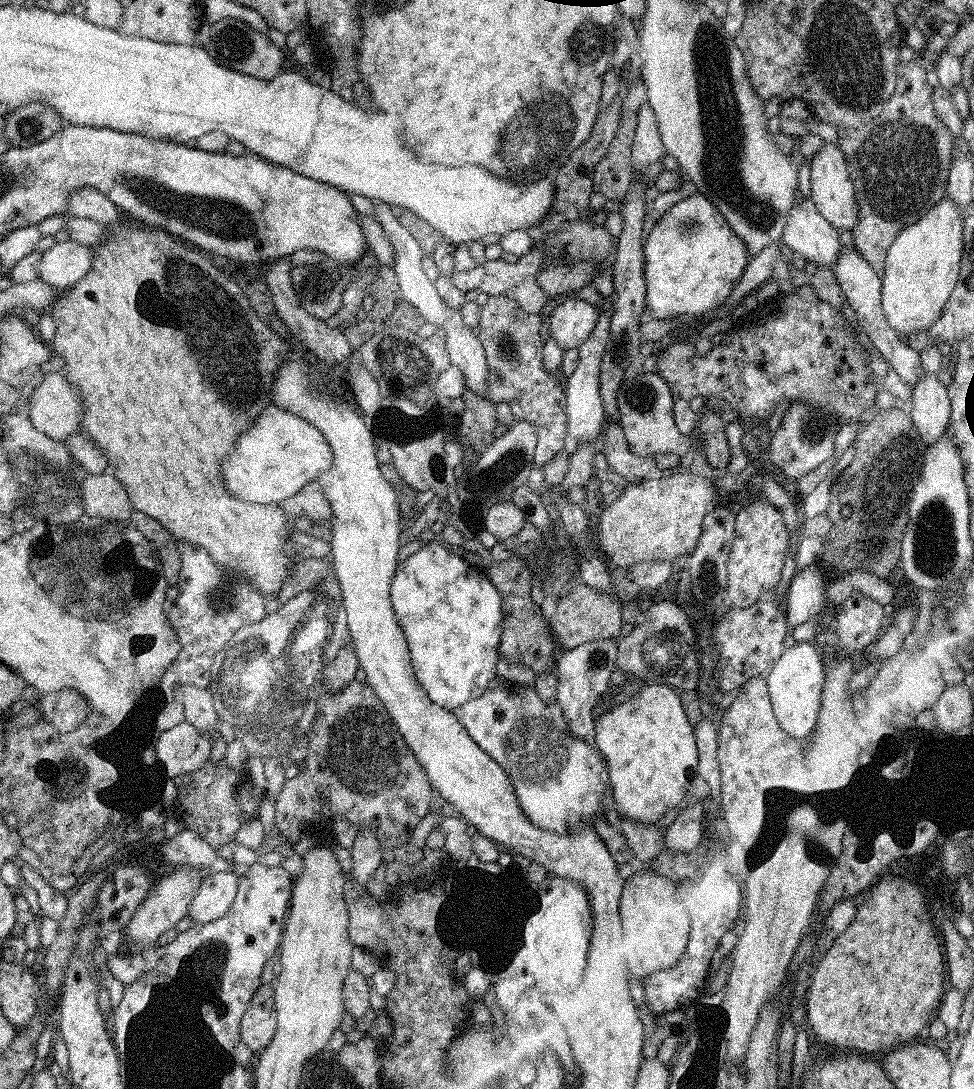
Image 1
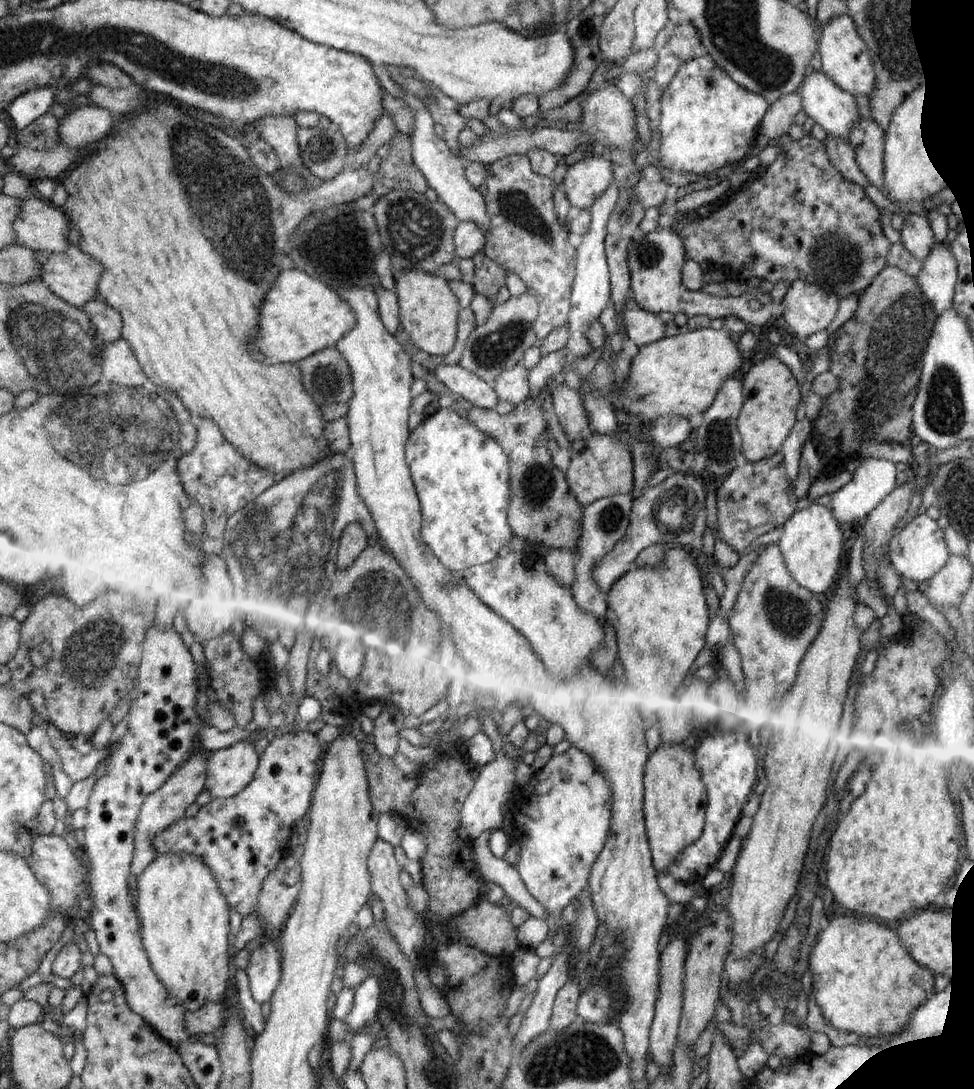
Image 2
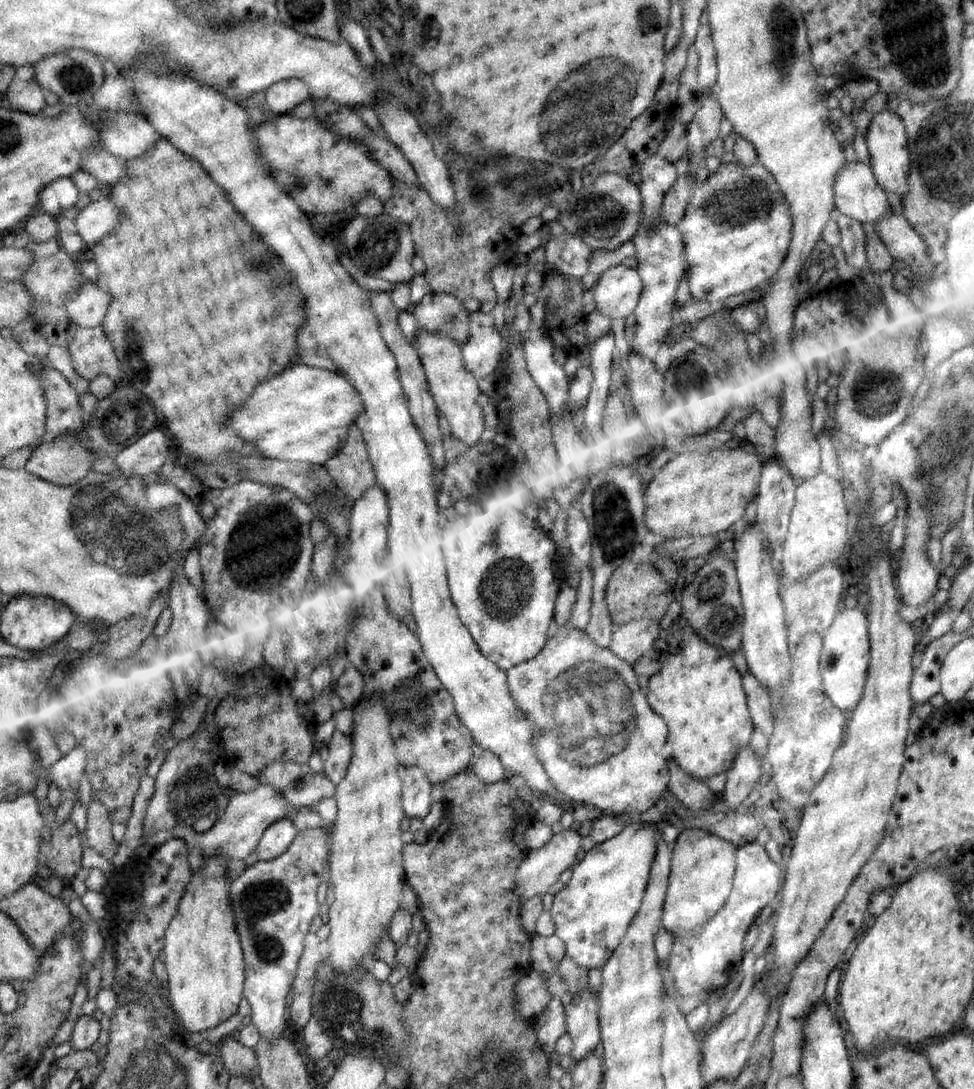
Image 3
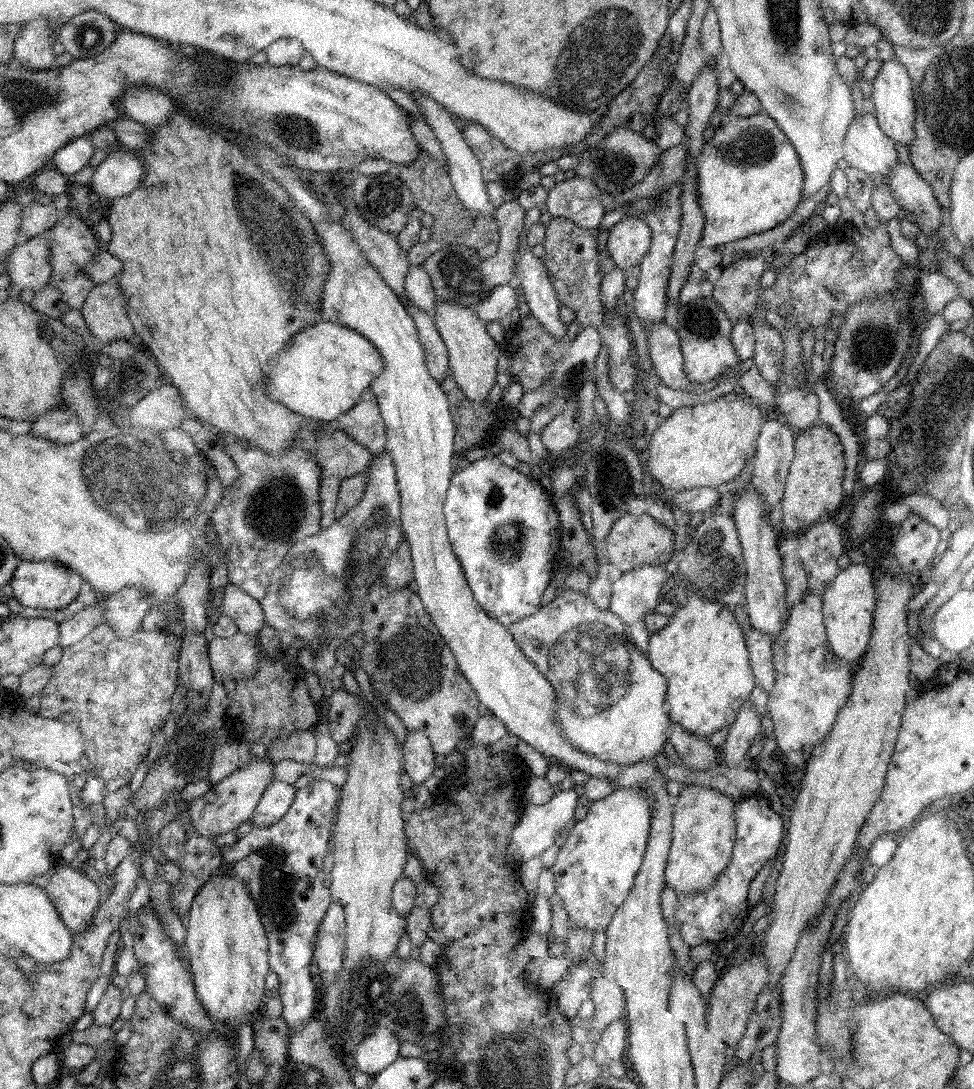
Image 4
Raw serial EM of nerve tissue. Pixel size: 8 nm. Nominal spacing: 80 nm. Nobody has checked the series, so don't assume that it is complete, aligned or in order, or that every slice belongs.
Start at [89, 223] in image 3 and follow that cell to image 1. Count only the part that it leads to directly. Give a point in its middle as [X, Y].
[63, 266]

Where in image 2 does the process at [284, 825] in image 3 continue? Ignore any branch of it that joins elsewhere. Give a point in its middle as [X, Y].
[229, 771]

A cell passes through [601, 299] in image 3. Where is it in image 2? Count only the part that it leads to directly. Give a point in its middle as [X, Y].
[586, 182]

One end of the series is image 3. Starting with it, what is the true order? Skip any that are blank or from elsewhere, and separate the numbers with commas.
3, 4, 1, 2

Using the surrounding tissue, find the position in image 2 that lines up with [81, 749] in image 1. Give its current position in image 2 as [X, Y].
[105, 616]

